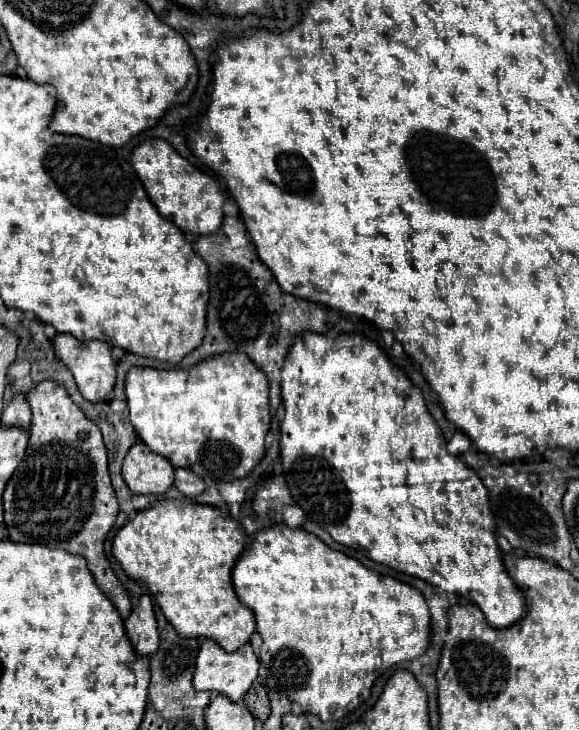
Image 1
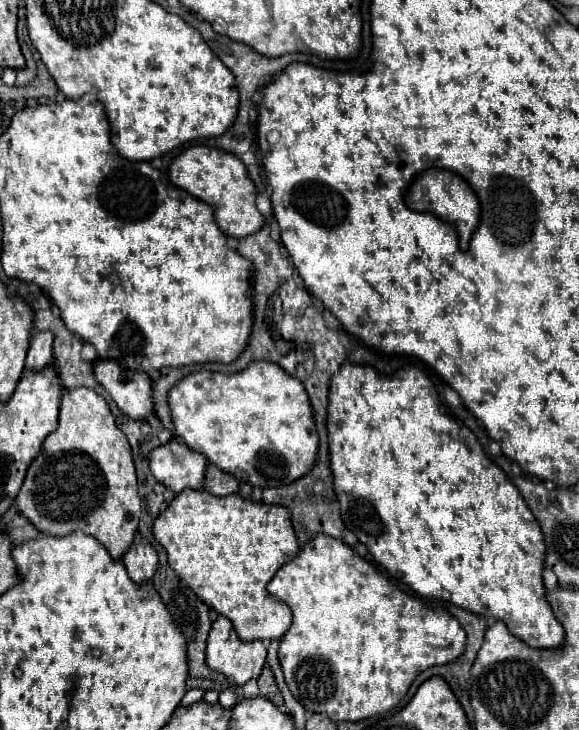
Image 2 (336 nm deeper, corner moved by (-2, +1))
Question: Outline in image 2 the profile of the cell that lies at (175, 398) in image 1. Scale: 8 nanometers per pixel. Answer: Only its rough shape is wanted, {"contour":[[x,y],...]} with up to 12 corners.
{"contour":[[270,361],[186,375],[176,437],[262,489],[302,477],[318,433]]}

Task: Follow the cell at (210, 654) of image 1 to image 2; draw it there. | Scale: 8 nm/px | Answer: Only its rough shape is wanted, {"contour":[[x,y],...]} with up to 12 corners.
{"contour":[[226,617],[212,623],[206,665],[244,685],[266,661],[262,641],[240,641]]}

